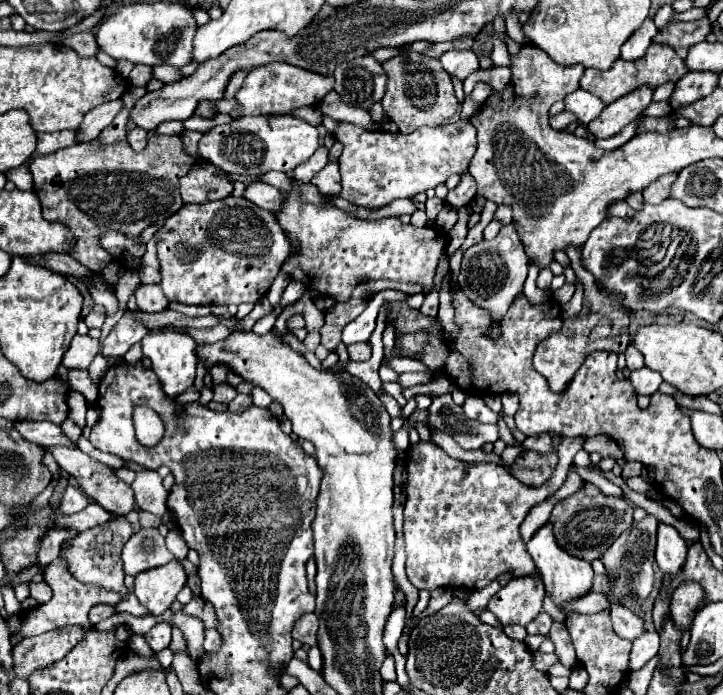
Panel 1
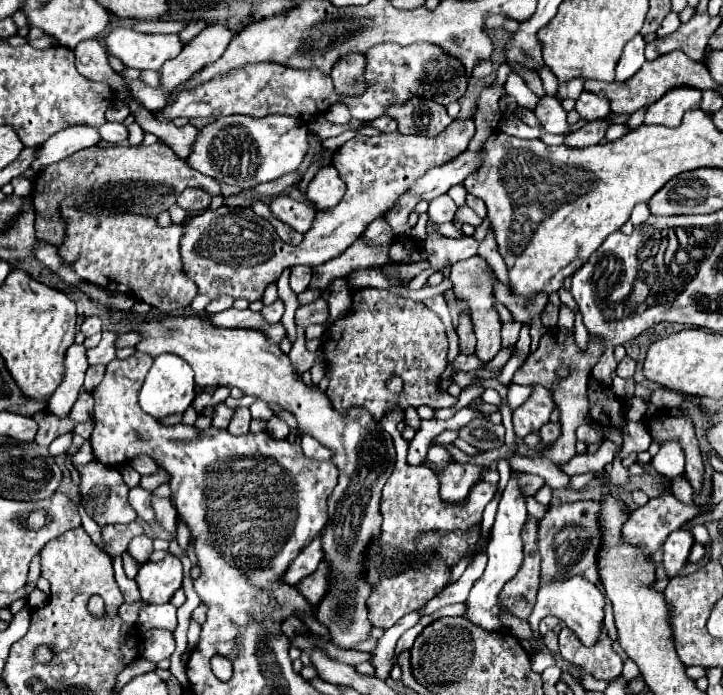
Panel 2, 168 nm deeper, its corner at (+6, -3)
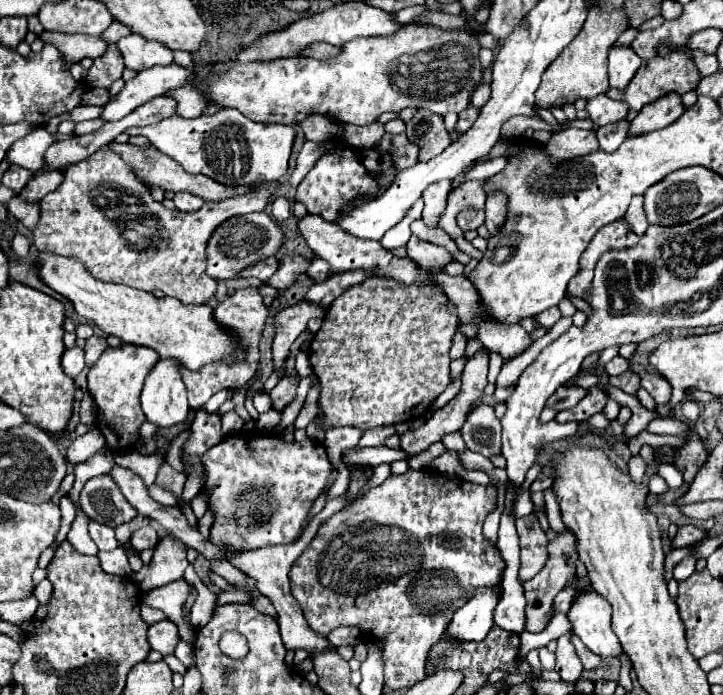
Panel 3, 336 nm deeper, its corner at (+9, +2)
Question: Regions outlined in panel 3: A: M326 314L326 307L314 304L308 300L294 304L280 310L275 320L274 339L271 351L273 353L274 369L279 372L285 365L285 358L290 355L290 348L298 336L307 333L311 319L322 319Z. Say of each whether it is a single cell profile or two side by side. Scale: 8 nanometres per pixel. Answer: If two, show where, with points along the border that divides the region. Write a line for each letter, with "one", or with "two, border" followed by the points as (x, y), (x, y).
A: one

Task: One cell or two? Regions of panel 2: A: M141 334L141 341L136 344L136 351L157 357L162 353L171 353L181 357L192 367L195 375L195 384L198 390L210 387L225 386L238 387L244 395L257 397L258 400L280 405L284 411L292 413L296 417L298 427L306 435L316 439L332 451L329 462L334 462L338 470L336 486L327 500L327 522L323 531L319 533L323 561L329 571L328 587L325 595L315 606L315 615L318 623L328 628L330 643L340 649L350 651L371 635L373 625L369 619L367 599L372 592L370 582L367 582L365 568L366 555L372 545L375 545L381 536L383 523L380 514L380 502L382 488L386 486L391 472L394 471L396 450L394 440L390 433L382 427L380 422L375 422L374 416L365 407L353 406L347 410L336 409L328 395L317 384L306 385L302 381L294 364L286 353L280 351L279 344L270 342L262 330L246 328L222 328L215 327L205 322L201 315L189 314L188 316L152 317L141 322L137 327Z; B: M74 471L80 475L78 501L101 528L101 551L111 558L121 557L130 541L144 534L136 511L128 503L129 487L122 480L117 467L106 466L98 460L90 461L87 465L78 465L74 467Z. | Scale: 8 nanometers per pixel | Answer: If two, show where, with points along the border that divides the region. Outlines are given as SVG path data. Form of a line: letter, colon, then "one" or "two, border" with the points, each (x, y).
A: one
B: two, border (137, 521), (108, 523), (101, 528)

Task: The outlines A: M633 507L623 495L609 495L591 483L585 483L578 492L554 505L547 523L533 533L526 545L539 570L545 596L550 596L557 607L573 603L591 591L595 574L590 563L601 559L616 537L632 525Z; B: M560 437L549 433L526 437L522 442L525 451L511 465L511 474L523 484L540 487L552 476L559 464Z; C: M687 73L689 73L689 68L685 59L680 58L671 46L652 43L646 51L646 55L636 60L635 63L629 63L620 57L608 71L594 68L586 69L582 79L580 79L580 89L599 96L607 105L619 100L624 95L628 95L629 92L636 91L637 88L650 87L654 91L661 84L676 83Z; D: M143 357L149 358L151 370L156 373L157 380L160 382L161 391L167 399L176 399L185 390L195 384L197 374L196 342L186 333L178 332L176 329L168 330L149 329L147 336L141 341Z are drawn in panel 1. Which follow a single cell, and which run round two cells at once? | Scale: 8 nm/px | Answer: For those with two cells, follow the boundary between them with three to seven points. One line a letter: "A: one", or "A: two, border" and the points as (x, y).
A: two, border (547, 523), (551, 524), (553, 538), (561, 549), (589, 563)
B: two, border (554, 436), (551, 439), (551, 449), (549, 451), (540, 452), (534, 449), (525, 449)
C: one
D: one

